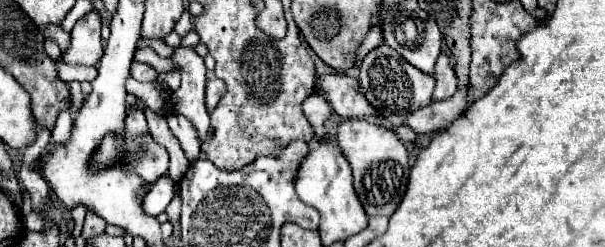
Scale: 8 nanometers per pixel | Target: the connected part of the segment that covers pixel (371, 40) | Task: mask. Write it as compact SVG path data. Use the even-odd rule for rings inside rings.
M373 25L373 29L369 31L369 35L365 37L363 45L359 47L359 55L357 55L357 59L363 59L371 49L375 49L375 45L383 45L383 37L381 37L381 29L379 29L379 25Z

